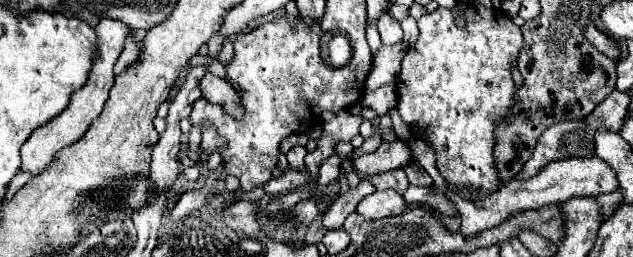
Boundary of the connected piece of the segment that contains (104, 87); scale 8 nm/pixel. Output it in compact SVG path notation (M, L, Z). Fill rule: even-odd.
M101 17L99 25L95 27L95 35L97 35L97 51L95 51L95 57L93 57L93 67L89 71L89 77L87 77L87 83L85 87L77 89L69 101L69 107L65 111L61 111L61 115L53 117L53 121L47 121L43 127L37 127L31 137L25 141L25 145L21 147L21 159L23 159L23 165L21 165L21 171L29 171L31 175L39 175L41 171L45 171L49 167L51 161L55 161L55 155L79 141L85 131L89 129L91 121L99 117L99 113L103 111L103 105L109 97L109 91L115 83L115 73L113 73L113 65L115 61L119 59L121 51L123 51L123 45L125 45L125 39L127 35L131 33L131 29L123 23L123 21L117 21L117 19L109 19L109 17Z

